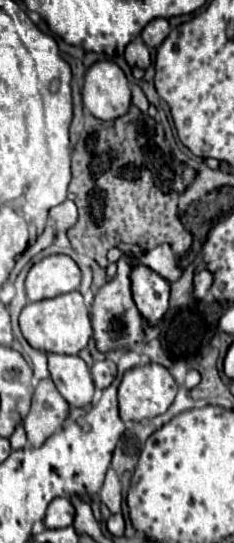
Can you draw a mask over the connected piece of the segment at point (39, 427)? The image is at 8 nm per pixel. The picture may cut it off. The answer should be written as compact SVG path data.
M51 378L39 382L33 394L33 404L23 420L29 442L45 442L55 434L69 416L69 404L53 386Z

